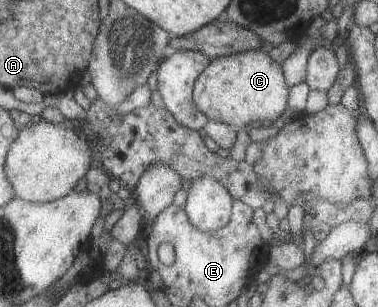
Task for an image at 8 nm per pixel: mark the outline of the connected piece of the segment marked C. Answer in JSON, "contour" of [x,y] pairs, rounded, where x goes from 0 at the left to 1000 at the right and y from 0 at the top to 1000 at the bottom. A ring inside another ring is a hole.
{"contour":[[[712,156],[651,163],[558,195],[513,274],[519,352],[553,391],[571,391],[627,423],[659,420],[672,397],[733,397],[762,384],[765,290],[746,208],[725,199]]]}

